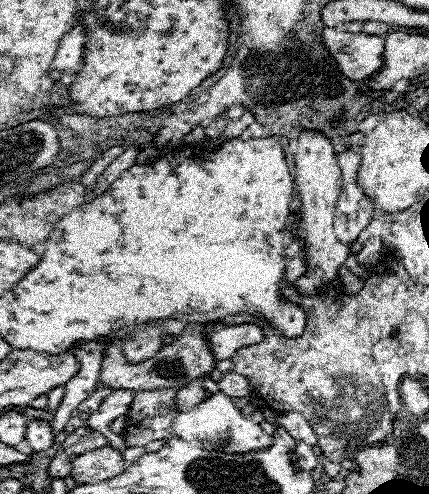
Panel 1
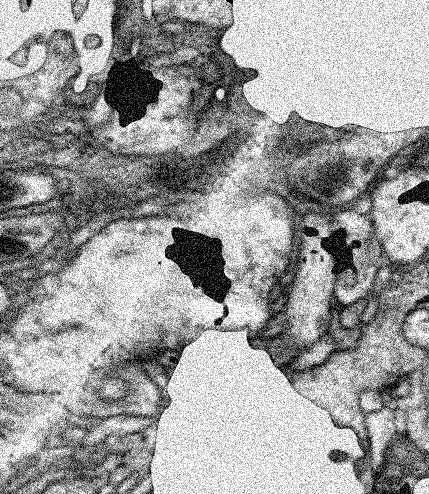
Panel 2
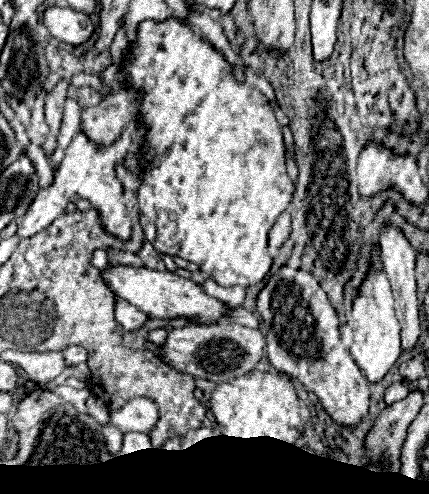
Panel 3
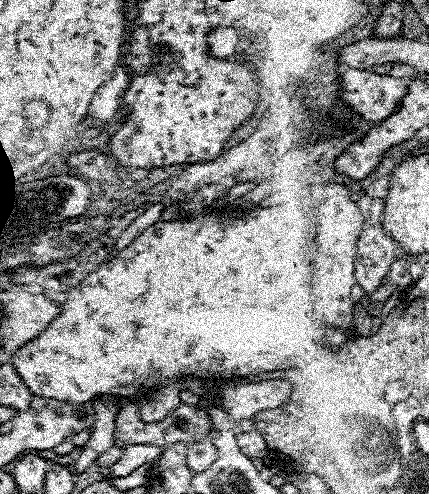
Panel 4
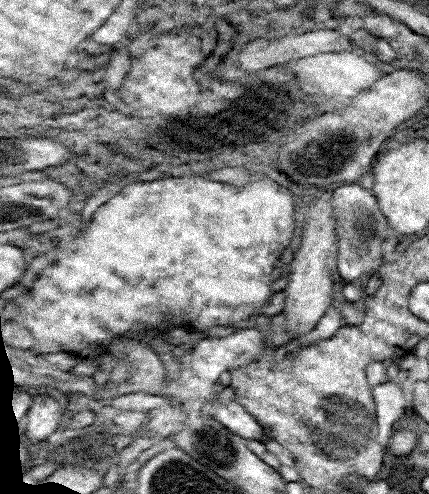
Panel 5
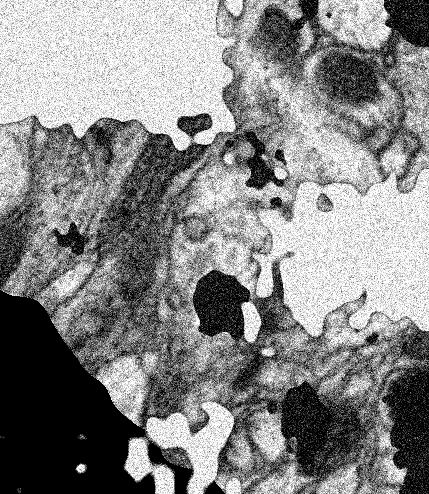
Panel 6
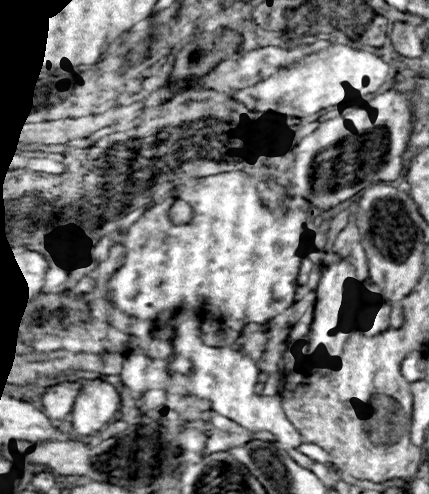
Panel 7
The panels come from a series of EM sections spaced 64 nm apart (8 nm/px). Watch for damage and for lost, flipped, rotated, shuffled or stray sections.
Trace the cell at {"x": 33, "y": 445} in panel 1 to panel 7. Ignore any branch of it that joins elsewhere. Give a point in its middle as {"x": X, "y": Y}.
{"x": 99, "y": 401}

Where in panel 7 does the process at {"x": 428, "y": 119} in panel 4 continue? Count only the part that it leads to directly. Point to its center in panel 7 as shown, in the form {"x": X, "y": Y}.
{"x": 364, "y": 146}

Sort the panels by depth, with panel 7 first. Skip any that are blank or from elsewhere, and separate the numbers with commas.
7, 6, 3, 5, 2, 4, 1

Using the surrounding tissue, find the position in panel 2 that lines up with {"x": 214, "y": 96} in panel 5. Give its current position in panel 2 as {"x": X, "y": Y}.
{"x": 200, "y": 136}

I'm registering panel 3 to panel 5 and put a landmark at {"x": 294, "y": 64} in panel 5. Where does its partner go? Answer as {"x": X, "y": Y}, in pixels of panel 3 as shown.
{"x": 389, "y": 304}

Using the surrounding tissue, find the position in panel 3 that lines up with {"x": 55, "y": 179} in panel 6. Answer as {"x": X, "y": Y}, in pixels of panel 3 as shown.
{"x": 400, "y": 91}

